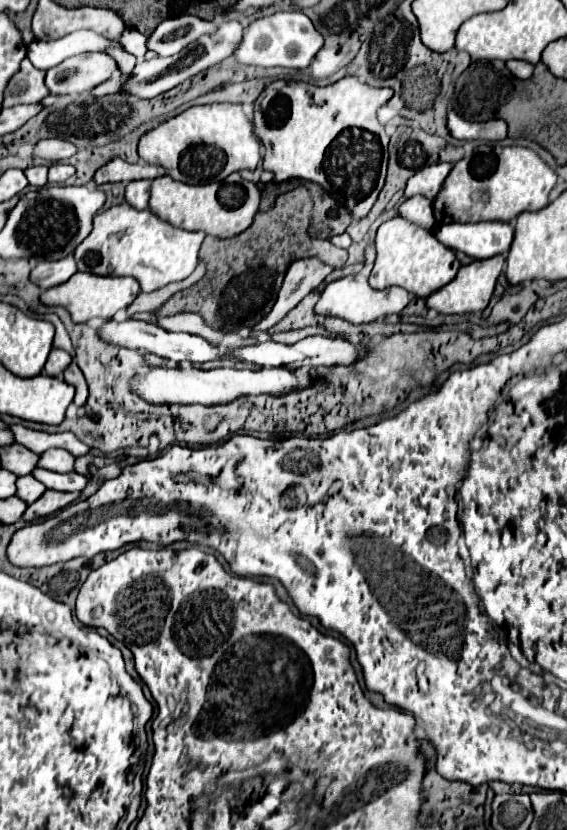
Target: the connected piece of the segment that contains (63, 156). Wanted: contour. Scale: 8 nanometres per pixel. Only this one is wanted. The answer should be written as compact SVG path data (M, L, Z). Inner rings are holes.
M49 138L49 140L41 140L37 144L35 156L59 162L59 160L67 160L67 158L75 156L77 150L79 148L75 144L71 144L71 142L65 142L65 140L59 140L59 138Z

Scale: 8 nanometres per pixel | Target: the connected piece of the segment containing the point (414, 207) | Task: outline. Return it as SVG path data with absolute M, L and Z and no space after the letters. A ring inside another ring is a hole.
M413 196L407 198L401 206L399 206L399 214L427 230L431 230L435 226L435 218L433 218L433 202L425 196Z

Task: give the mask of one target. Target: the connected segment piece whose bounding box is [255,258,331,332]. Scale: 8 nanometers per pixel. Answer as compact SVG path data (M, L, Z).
M301 258L301 260L291 262L273 310L269 312L269 316L265 316L265 320L261 320L255 326L255 330L263 330L265 332L271 326L275 326L309 292L313 292L329 274L331 274L331 266L327 266L319 258Z

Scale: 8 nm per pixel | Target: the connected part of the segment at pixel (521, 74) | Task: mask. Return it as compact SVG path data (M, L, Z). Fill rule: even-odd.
M509 60L509 62L507 62L507 68L509 68L517 78L521 78L521 80L531 78L531 76L533 76L533 70L535 70L535 66L529 64L529 62L525 62L525 60Z

